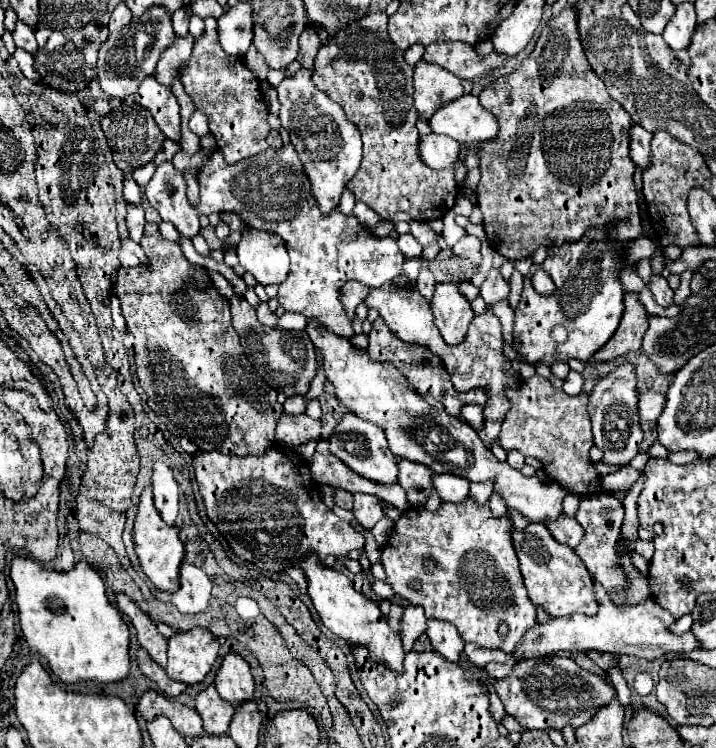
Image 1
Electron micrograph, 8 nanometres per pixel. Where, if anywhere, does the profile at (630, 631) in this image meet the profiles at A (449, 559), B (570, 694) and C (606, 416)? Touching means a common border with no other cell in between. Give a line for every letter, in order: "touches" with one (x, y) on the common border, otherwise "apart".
A: touches (522, 636)
B: touches (542, 656)
C: apart

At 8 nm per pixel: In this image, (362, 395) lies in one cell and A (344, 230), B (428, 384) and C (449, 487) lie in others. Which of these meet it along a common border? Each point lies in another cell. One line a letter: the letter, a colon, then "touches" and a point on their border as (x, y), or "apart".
A: touches (327, 327)
B: touches (411, 385)
C: touches (454, 475)

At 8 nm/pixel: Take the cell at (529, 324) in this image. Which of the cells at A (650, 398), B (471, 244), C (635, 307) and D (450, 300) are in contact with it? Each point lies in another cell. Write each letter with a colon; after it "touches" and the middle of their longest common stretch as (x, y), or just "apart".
A: apart
B: apart
C: touches (615, 329)
D: apart

